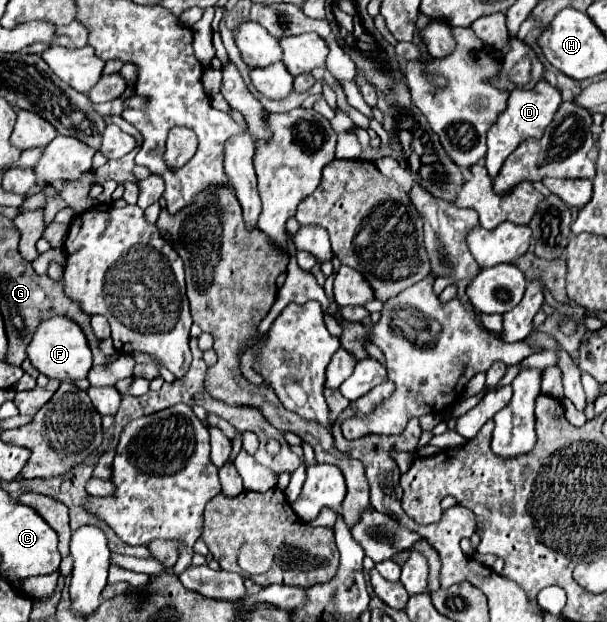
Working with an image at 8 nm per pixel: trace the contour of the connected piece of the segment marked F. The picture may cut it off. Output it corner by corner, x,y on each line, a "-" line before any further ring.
62,315
44,319
38,325
26,353
32,365
48,379
58,379
58,381
84,379
92,367
92,353
90,353
90,347
82,329
72,319
66,319

